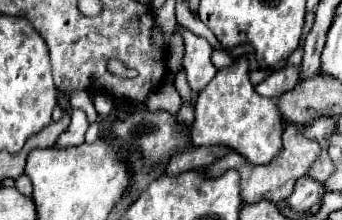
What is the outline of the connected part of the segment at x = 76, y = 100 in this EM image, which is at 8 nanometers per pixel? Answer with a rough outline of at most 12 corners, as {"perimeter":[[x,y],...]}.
{"perimeter":[[86,89],[70,93],[70,105],[84,109],[96,121],[92,95]]}

